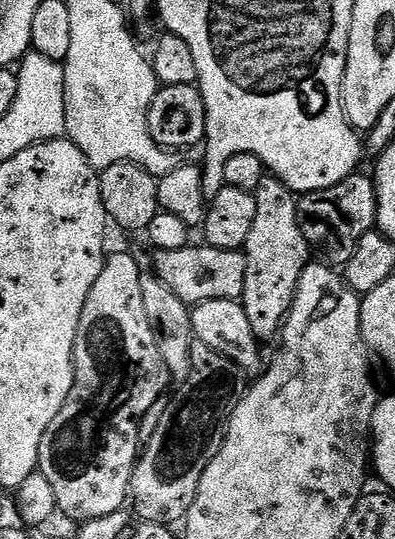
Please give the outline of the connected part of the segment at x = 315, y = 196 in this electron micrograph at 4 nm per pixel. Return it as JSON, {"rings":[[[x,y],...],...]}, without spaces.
{"rings":[[[356,173],[336,187],[306,192],[298,200],[299,224],[312,248],[320,247],[331,265],[345,265],[357,249],[365,233],[376,230],[377,193],[370,174]]]}

